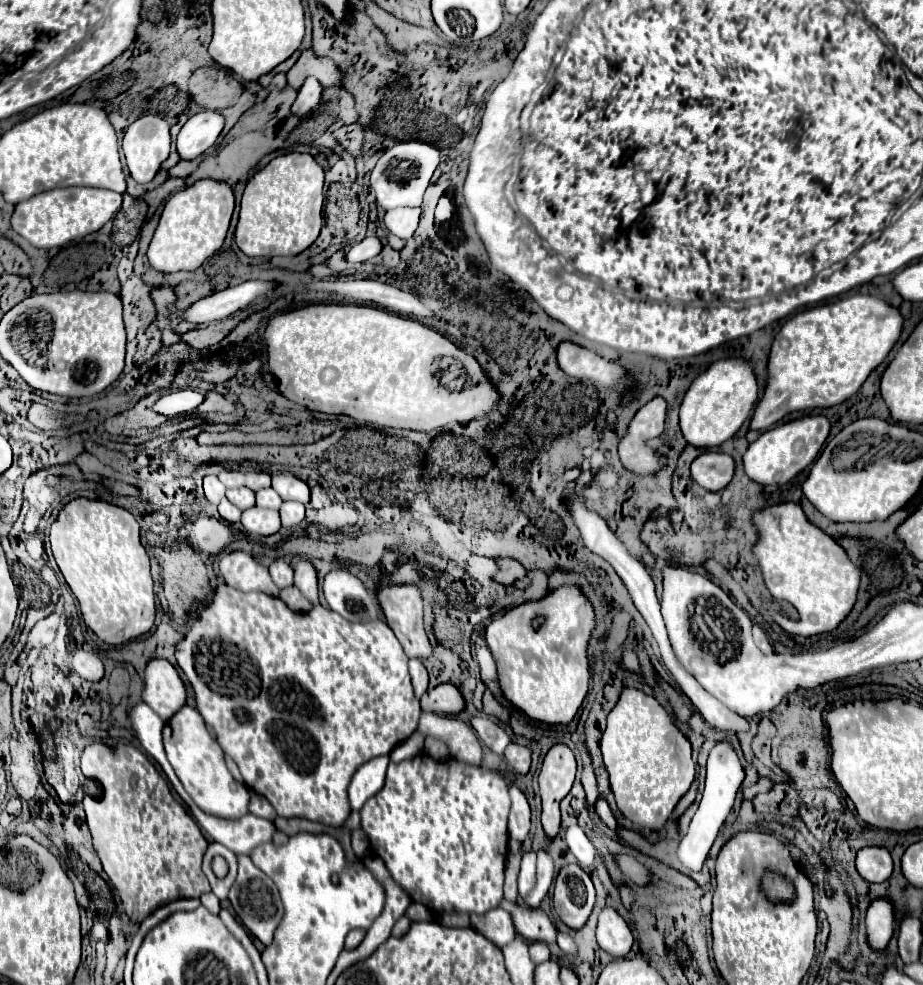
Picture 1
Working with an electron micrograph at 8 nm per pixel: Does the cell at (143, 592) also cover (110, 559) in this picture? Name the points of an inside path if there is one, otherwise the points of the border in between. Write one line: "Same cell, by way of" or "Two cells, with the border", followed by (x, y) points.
Same cell, by way of (122, 580)

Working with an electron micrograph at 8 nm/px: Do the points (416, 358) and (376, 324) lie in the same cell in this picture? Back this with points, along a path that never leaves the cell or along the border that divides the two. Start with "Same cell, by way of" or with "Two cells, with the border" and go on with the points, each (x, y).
Same cell, by way of (399, 336)

